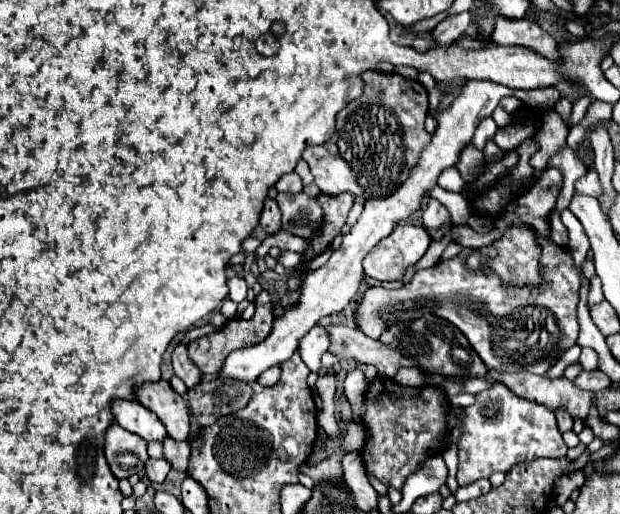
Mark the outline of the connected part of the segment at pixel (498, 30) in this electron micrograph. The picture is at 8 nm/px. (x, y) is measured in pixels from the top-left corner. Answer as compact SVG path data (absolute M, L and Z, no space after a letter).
M495 19L491 41L497 45L523 45L531 47L537 53L545 55L547 59L559 57L557 53L557 41L543 31L537 23L531 23L527 19Z

